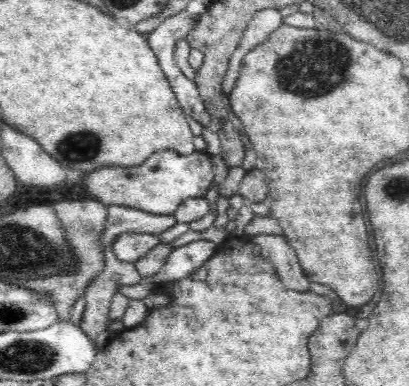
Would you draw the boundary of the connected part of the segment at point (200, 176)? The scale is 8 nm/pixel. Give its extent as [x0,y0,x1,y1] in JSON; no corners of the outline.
[85,150,212,215]

